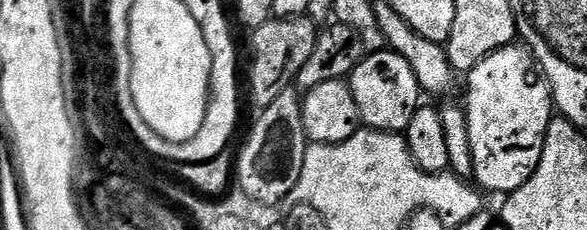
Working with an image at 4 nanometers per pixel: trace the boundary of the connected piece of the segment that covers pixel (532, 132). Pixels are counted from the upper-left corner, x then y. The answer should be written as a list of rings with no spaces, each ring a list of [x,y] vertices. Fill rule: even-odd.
[[[522,42],[506,44],[501,50],[489,54],[489,58],[477,62],[475,69],[466,73],[465,80],[465,111],[469,150],[473,150],[474,183],[484,193],[515,192],[541,162],[547,127],[553,119],[551,89],[535,55]]]

